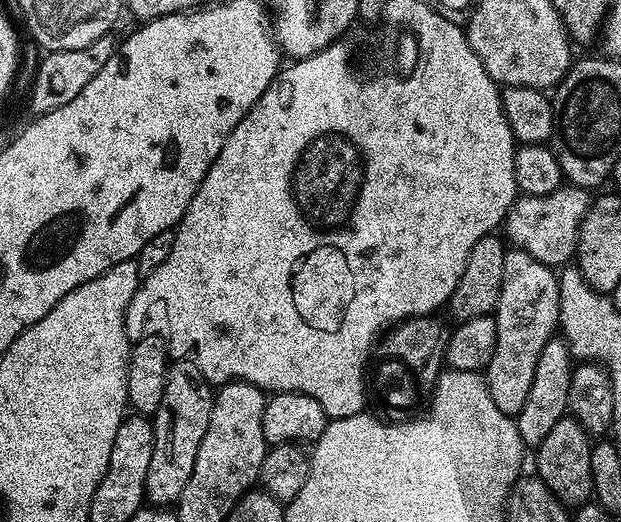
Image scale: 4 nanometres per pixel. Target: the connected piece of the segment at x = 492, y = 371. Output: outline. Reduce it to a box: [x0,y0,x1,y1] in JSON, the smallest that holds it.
[483,250,559,417]

